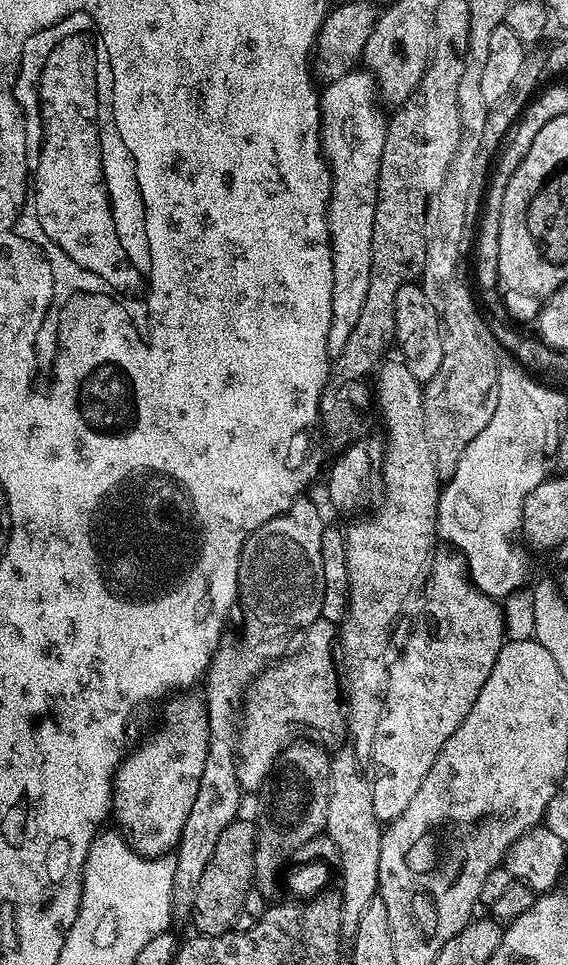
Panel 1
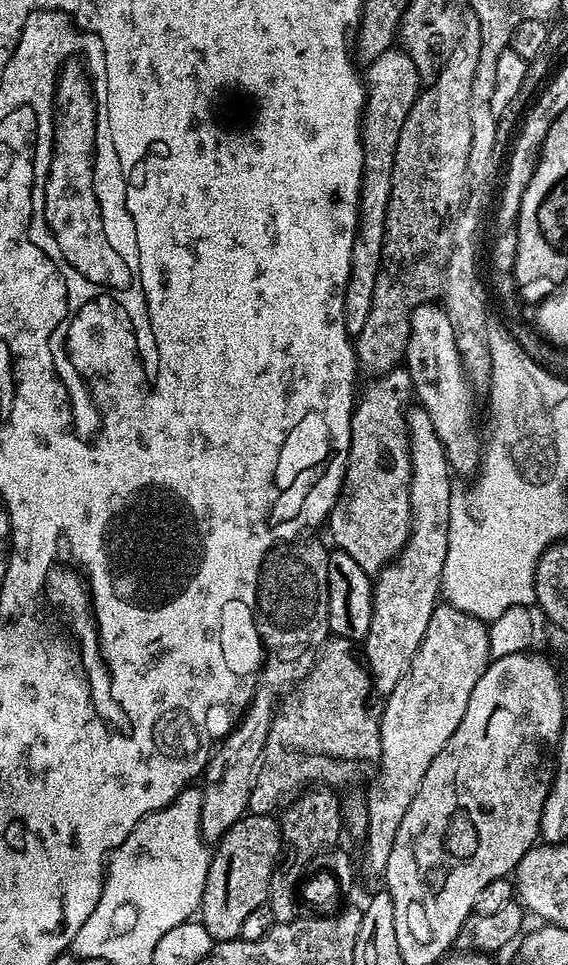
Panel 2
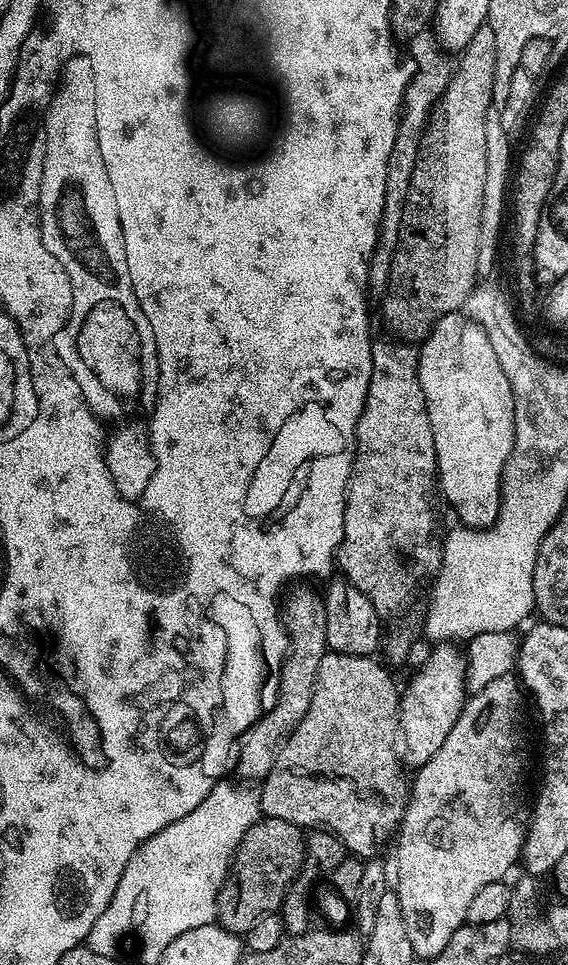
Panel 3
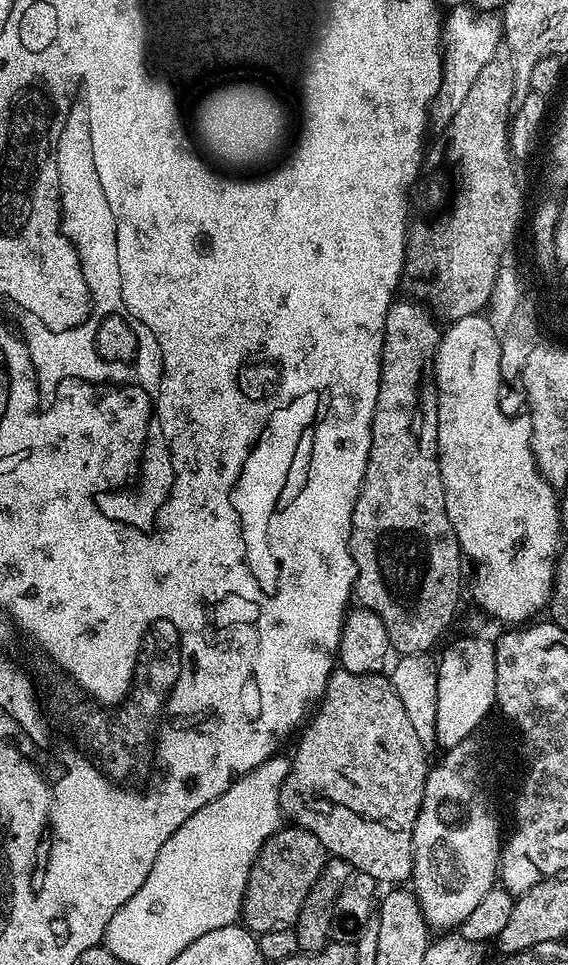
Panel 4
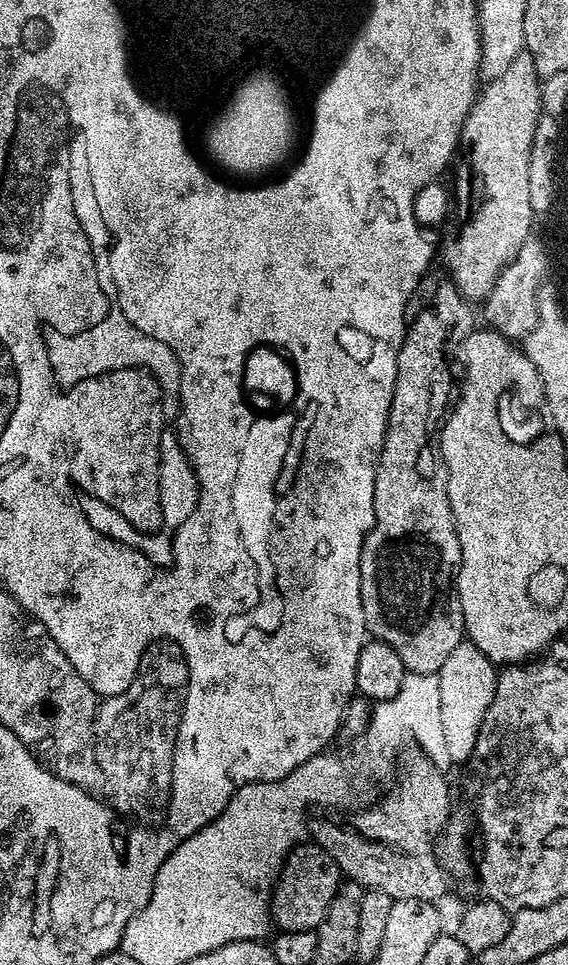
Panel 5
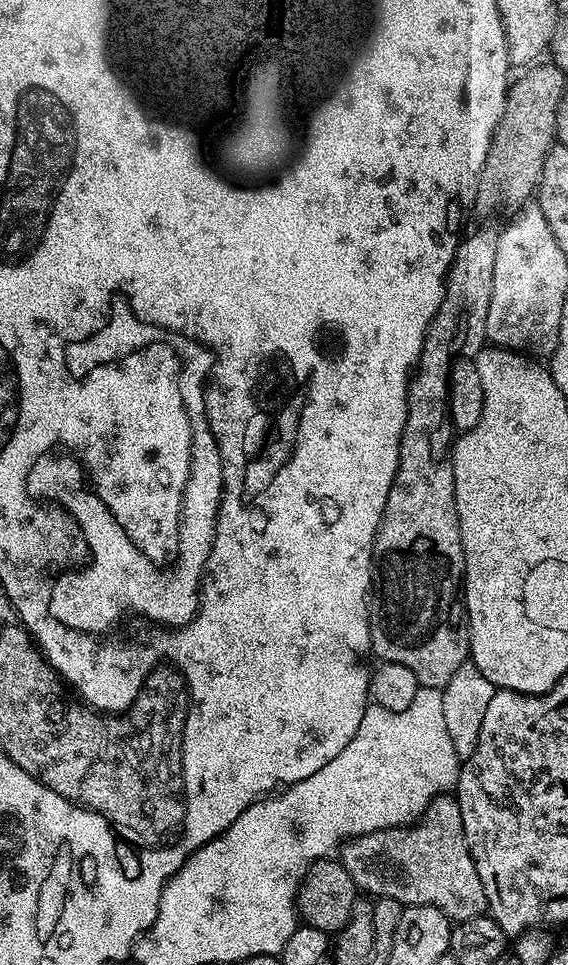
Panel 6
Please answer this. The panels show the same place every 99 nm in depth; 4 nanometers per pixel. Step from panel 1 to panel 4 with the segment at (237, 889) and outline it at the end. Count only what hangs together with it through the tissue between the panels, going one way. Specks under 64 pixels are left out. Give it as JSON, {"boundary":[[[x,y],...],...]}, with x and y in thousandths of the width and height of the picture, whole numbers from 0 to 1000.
{"boundary":[[[519,856],[488,858],[444,894],[430,934],[423,939],[428,961],[445,968],[456,968],[468,964],[519,959],[539,926],[553,918],[553,914],[560,914],[560,906],[567,906],[570,895],[579,889],[567,873],[560,873],[560,868],[546,864],[546,860]]]}

